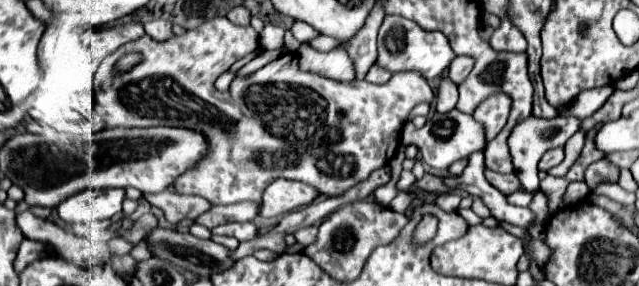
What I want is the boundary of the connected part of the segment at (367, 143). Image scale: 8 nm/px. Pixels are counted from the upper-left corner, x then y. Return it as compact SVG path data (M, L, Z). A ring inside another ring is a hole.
M217 17L209 23L203 23L199 25L197 29L193 31L187 31L185 35L175 35L167 41L155 41L151 39L149 35L143 35L135 41L129 41L125 45L121 45L115 53L111 53L109 57L105 57L97 69L97 87L93 89L95 93L95 107L93 107L93 131L101 131L101 129L107 129L107 127L149 127L149 125L169 125L169 127L193 127L201 133L205 133L209 137L209 143L211 143L211 153L209 157L203 159L203 163L197 165L197 169L191 169L187 173L183 173L177 181L175 181L175 189L177 193L187 193L187 195L201 195L205 197L211 205L231 205L231 203L241 203L241 201L255 201L255 203L261 202L261 177L287 177L287 179L293 179L293 181L303 181L311 187L315 187L319 191L319 195L325 195L325 197L333 197L333 195L341 195L343 191L351 189L353 185L365 181L369 177L369 173L373 173L375 169L381 169L389 163L389 159L393 159L395 151L397 151L397 145L399 145L399 131L401 127L405 125L405 119L409 115L409 111L419 105L419 103L431 103L433 101L433 93L431 93L431 87L427 85L427 81L415 73L415 71L407 71L407 73L397 73L391 77L389 83L385 85L373 85L373 83L367 83L367 81L351 81L351 83L339 83L339 81L333 81L333 79L327 79L323 75L315 75L315 73L305 73L305 71L299 71L297 67L297 55L295 53L285 53L281 57L277 57L275 61L267 63L265 67L261 67L259 71L255 71L253 75L249 77L239 77L239 79L233 79L231 83L231 89L227 93L219 93L214 87L216 79L225 73L225 67L227 67L227 59L243 59L245 55L253 53L255 49L259 47L259 35L255 33L253 27L237 27L233 25L227 17ZM127 53L139 53L141 55L141 61L131 67L129 71L125 73L119 73L115 67L117 67L117 61L127 55ZM261 155L267 155L267 165L263 165L263 159Z

